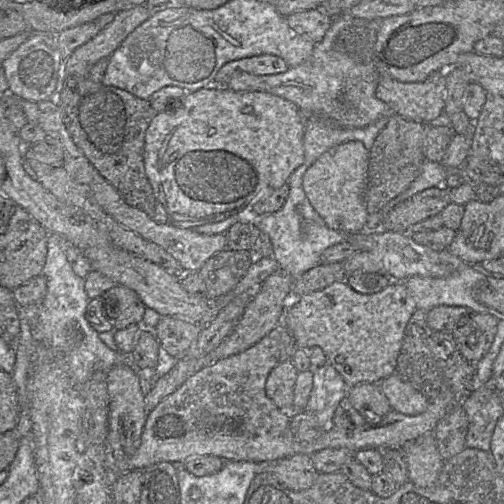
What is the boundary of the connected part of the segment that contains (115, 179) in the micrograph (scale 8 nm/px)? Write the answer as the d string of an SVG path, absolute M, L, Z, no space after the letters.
M68 76L58 104L74 142L94 167L123 196L126 203L148 212L156 198L144 163L145 136L157 112L149 100L130 92L94 82L89 77Z

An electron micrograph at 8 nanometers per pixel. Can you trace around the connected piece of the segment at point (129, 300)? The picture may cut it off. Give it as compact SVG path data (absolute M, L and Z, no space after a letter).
M116 284L103 295L105 310L109 308L110 302L114 302L117 317L109 319L109 321L114 325L115 330L142 325L146 306L136 291L121 284Z

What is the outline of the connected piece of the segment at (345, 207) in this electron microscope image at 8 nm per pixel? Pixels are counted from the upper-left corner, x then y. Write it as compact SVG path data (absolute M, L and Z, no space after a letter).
M361 141L336 145L307 169L303 176L304 192L326 225L334 230L355 234L366 229L369 214L364 201L368 179L369 150Z

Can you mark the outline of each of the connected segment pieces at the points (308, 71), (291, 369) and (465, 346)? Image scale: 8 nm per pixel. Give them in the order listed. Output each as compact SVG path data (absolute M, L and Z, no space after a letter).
M347 15L333 18L332 24L321 42L315 44L310 57L298 66L293 66L283 73L261 76L261 91L282 97L294 103L304 115L316 114L327 121L337 121L342 127L365 127L381 117L389 117L392 109L377 98L376 88L378 83L373 81L373 65L362 63L345 52L337 50L337 38L341 31L354 24L354 19Z
M292 359L279 364L270 372L266 382L266 393L279 409L295 412L294 388L298 374Z
M471 314L465 325L452 331L452 337L465 360L477 363L487 354L497 333L498 321L491 314Z

